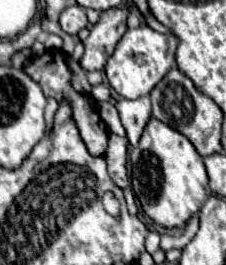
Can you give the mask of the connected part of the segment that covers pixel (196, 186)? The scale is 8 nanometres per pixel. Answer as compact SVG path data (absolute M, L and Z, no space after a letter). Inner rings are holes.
M151 118L143 130L143 136L139 140L139 146L131 150L131 184L137 200L141 202L141 208L145 214L163 228L183 228L191 214L195 214L203 202L207 200L207 172L203 166L203 158L197 154L193 144L171 126L163 124L157 118Z

